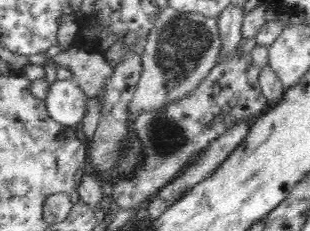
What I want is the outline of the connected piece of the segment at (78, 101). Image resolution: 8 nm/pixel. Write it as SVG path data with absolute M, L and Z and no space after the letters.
M56 80L49 86L44 100L51 118L70 127L79 124L85 118L87 102L89 102L89 96L75 80Z

